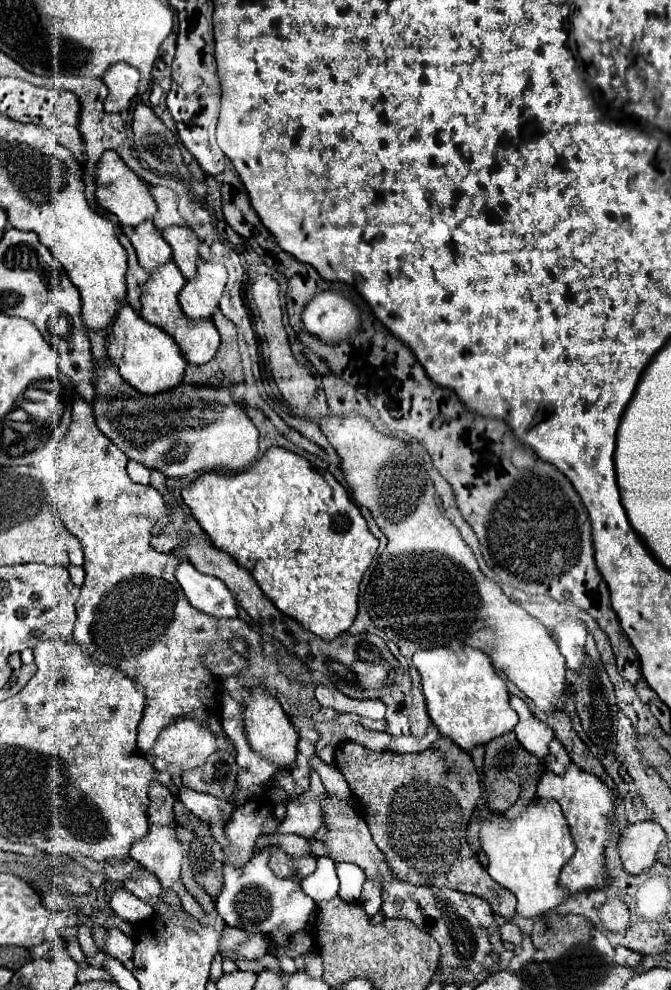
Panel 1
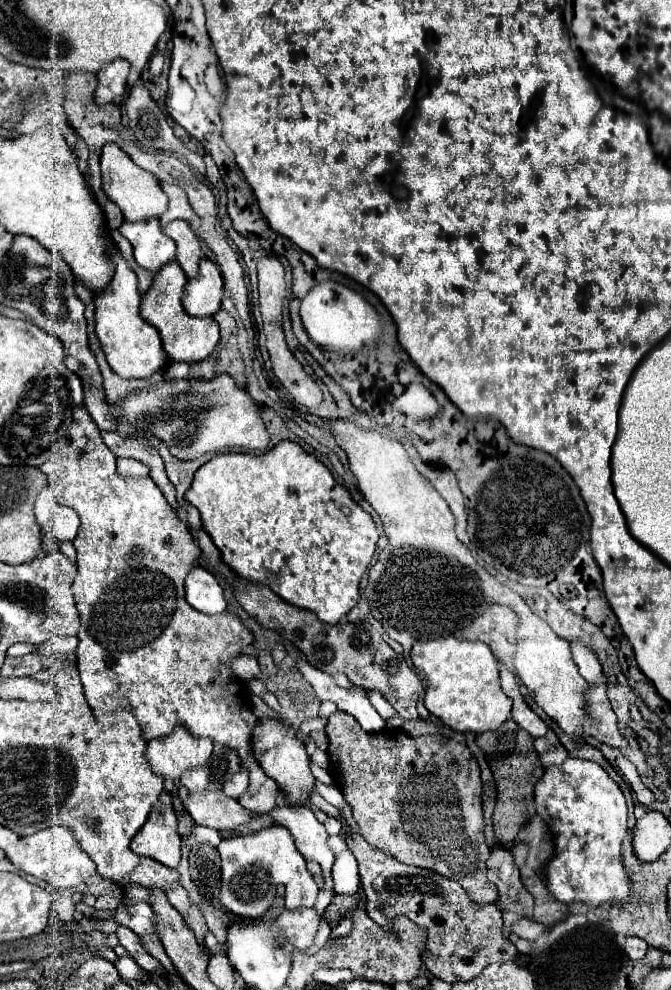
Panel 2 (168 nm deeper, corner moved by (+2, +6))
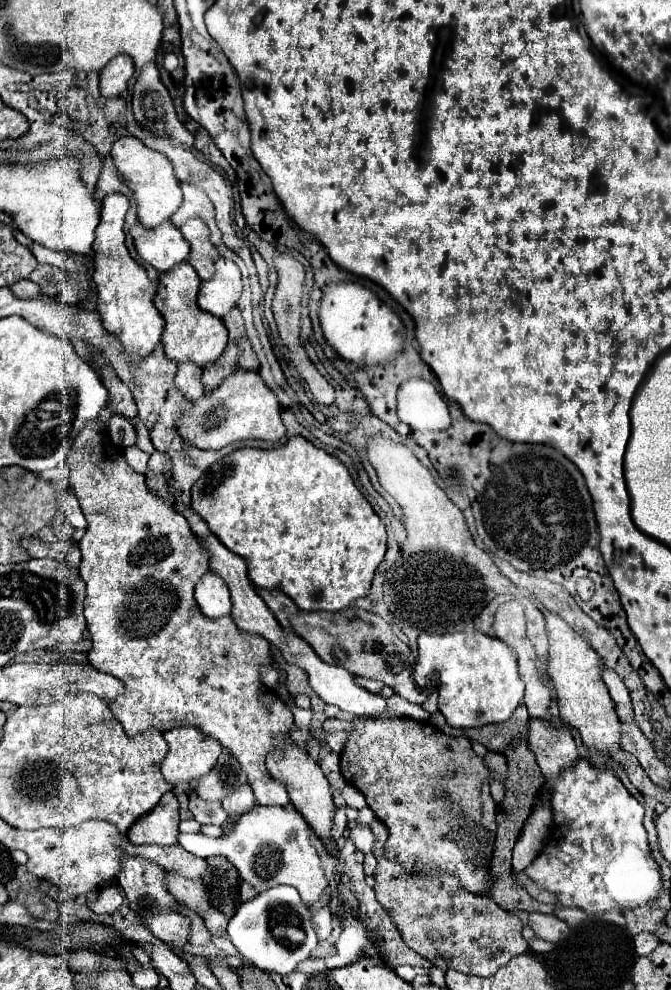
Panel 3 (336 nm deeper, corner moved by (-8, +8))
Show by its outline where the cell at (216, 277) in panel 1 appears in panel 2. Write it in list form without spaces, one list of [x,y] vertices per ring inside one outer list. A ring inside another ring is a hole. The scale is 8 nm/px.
[[[203,259],[199,275],[185,285],[183,307],[191,317],[211,317],[221,309],[223,277],[211,259]]]

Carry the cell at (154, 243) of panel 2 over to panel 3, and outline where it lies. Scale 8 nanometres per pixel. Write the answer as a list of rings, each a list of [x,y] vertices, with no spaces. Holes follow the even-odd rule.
[[[163,221],[153,229],[135,223],[129,233],[135,239],[139,257],[153,265],[157,271],[169,271],[189,257],[189,243],[171,221]]]

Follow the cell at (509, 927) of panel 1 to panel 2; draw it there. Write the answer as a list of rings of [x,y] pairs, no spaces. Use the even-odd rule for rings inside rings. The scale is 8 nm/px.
[[[521,917],[515,925],[513,925],[513,933],[517,933],[521,939],[529,939],[529,941],[535,941],[541,933],[545,933],[547,927],[529,919],[529,917]]]

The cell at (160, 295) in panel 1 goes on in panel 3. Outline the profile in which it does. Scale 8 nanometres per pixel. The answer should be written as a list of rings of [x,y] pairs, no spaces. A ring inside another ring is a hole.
[[[183,261],[175,265],[173,269],[161,273],[159,287],[155,293],[155,307],[165,319],[165,331],[163,331],[163,349],[165,355],[173,361],[193,361],[199,367],[211,365],[219,359],[227,345],[227,327],[221,319],[217,319],[211,313],[205,313],[197,307],[197,291],[199,291],[201,279],[195,273],[195,269]]]

